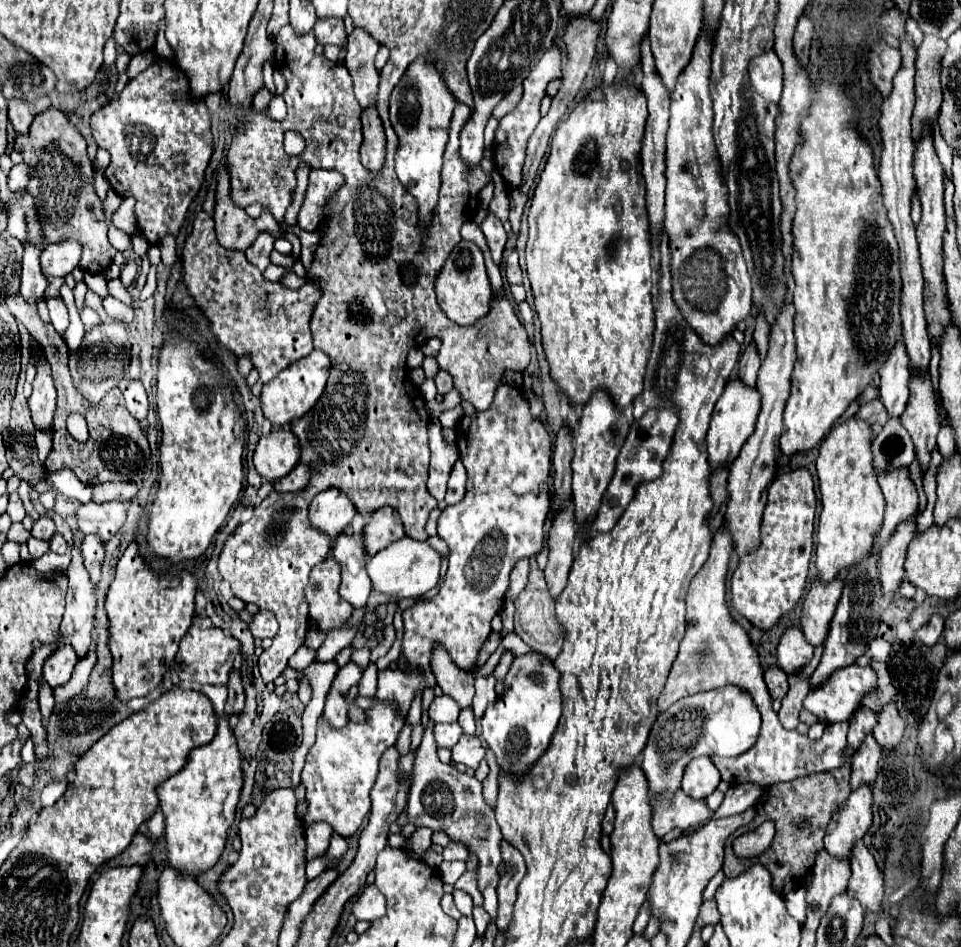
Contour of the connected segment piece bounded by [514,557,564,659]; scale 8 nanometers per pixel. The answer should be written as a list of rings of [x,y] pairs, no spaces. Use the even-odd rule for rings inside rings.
[[[530,557],[530,577],[526,587],[522,589],[522,593],[516,597],[516,613],[514,613],[514,631],[516,635],[528,643],[532,647],[534,653],[542,653],[550,659],[558,657],[562,641],[564,641],[564,633],[560,623],[554,617],[554,599],[550,597],[548,589],[546,589],[546,581],[544,581],[544,571],[538,569],[536,557]]]

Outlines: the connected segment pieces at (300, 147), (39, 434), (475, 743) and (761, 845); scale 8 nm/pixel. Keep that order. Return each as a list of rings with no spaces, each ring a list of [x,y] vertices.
[[[296,131],[284,133],[284,150],[288,155],[298,155],[304,151],[304,139]]]
[[[36,429],[36,447],[38,447],[38,457],[40,457],[40,461],[44,461],[44,459],[48,457],[50,445],[52,445],[52,431]]]
[[[462,735],[452,749],[452,761],[458,765],[466,765],[468,769],[478,769],[482,759],[484,759],[484,747],[478,737]]]
[[[767,820],[760,827],[756,827],[754,831],[748,831],[740,837],[736,837],[732,841],[732,851],[738,859],[752,859],[758,857],[760,853],[764,853],[775,835],[775,822]]]

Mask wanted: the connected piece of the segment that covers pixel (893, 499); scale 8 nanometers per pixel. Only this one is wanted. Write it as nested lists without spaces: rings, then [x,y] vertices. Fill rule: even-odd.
[[[906,469],[882,473],[878,477],[878,483],[886,499],[886,517],[878,539],[888,541],[900,523],[914,521],[914,517],[918,515],[918,495],[912,481],[908,479]]]

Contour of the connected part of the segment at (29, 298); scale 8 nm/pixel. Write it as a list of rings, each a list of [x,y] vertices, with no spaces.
[[[24,245],[22,275],[20,275],[20,279],[22,279],[20,295],[32,307],[38,305],[38,301],[44,297],[44,291],[48,287],[48,281],[42,275],[42,269],[40,269],[40,253],[42,253],[42,249],[38,249],[34,245]]]

